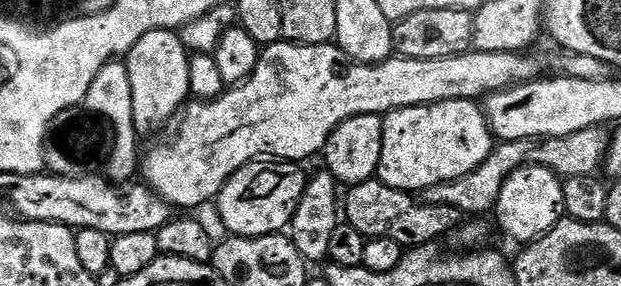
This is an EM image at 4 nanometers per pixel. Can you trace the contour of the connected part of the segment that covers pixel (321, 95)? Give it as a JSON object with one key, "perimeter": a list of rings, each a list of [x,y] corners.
{"perimeter":[[[280,40],[274,45],[265,46],[265,48],[259,52],[256,71],[248,80],[242,82],[240,85],[227,88],[226,92],[223,93],[221,97],[217,97],[215,101],[187,104],[184,112],[181,114],[180,120],[177,122],[177,124],[179,123],[178,134],[176,134],[167,145],[158,145],[147,157],[145,154],[145,156],[141,158],[140,173],[141,176],[146,176],[143,177],[145,184],[149,185],[155,193],[159,193],[169,205],[177,207],[182,211],[194,211],[197,205],[202,205],[205,201],[213,202],[218,194],[222,192],[222,188],[225,187],[228,178],[230,178],[237,169],[243,169],[244,166],[250,164],[252,161],[266,158],[302,163],[305,162],[305,157],[310,157],[313,153],[315,153],[315,155],[321,154],[323,147],[326,146],[326,140],[332,135],[332,131],[336,127],[340,127],[340,123],[344,123],[356,115],[385,115],[397,109],[407,109],[408,107],[416,107],[417,105],[435,105],[436,103],[444,103],[445,101],[478,101],[491,93],[499,93],[505,89],[512,88],[514,85],[523,85],[529,81],[537,81],[540,77],[540,73],[538,73],[538,61],[534,57],[529,57],[530,55],[531,54],[526,51],[509,53],[508,51],[480,51],[479,49],[474,49],[469,53],[448,55],[448,59],[408,59],[407,57],[395,55],[390,57],[387,61],[380,62],[379,65],[360,65],[355,63],[343,49],[339,49],[337,44],[334,43],[329,45],[293,45],[291,41]]]}

